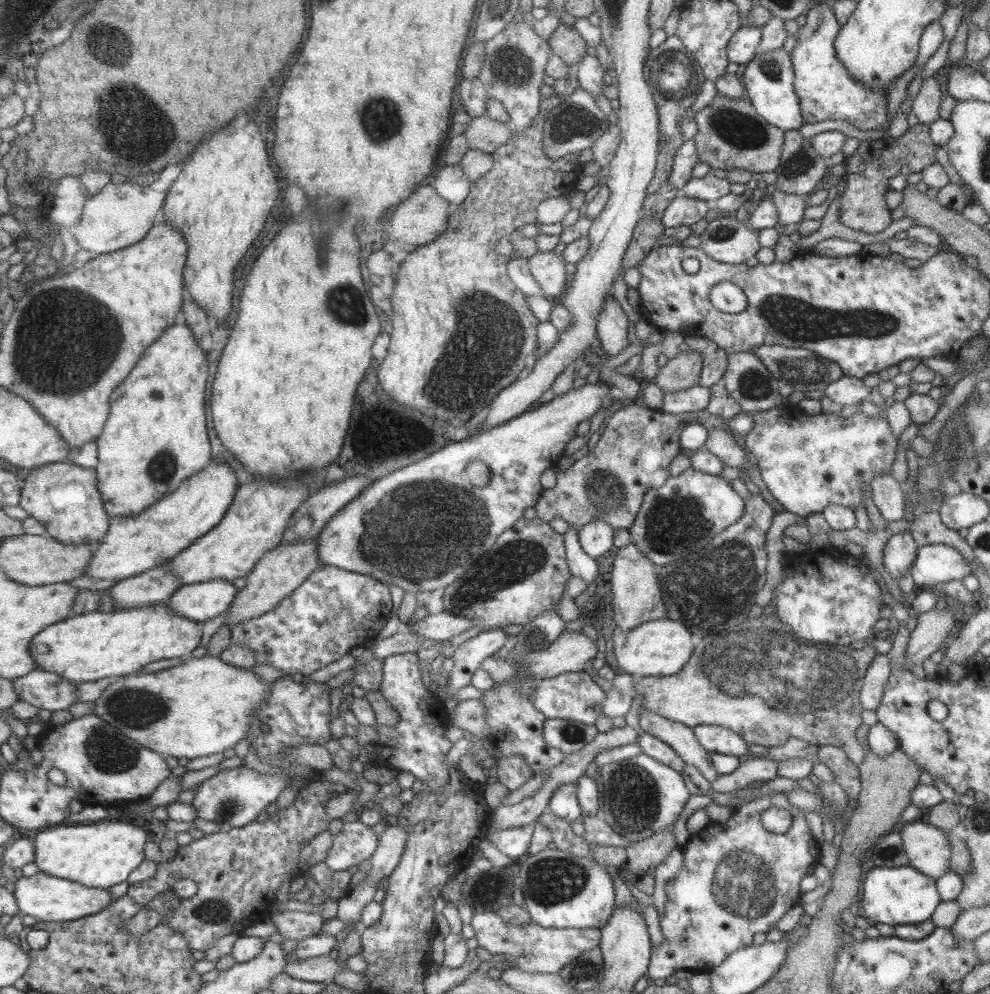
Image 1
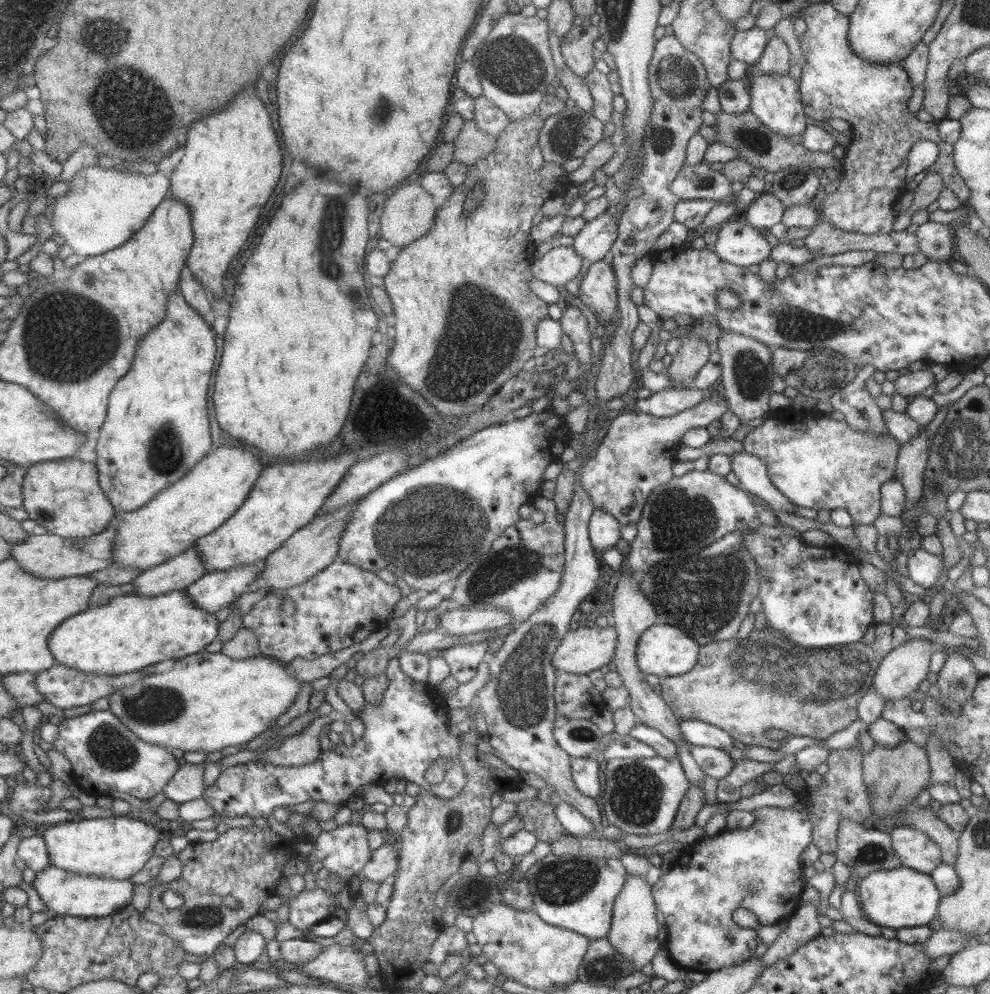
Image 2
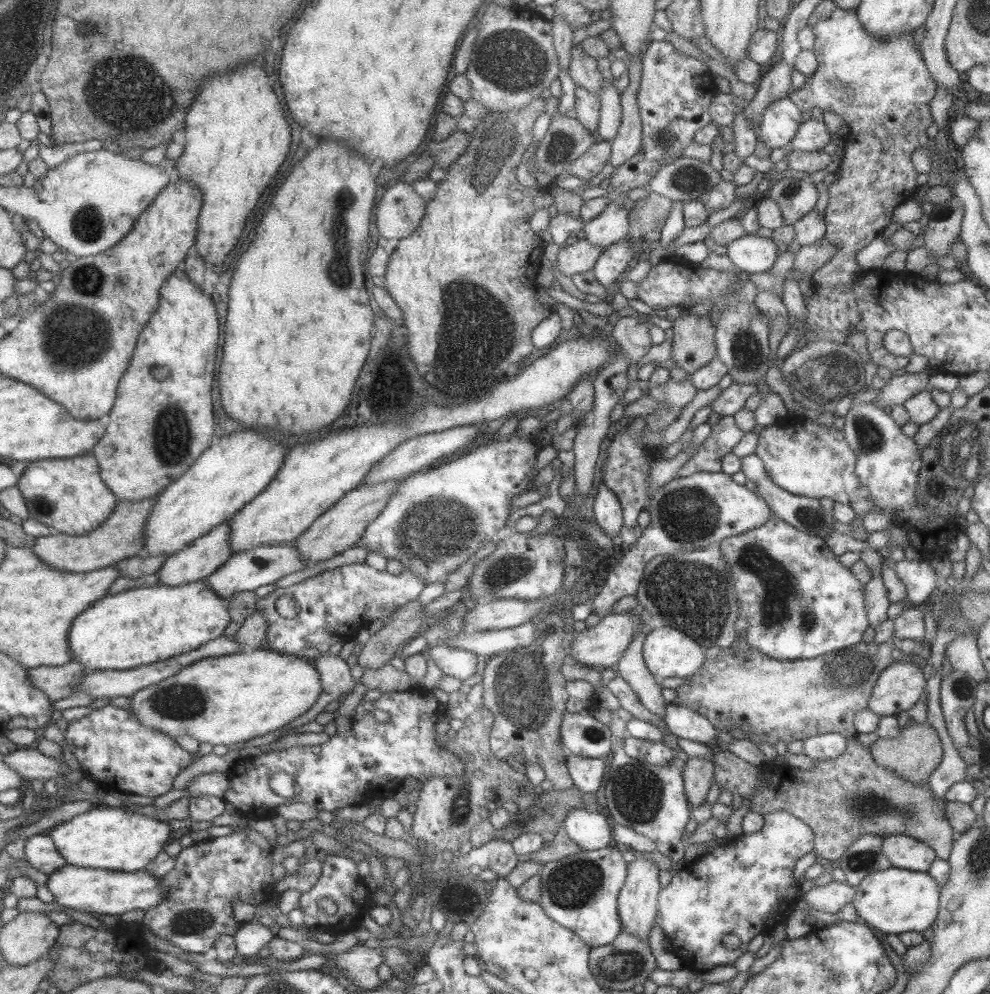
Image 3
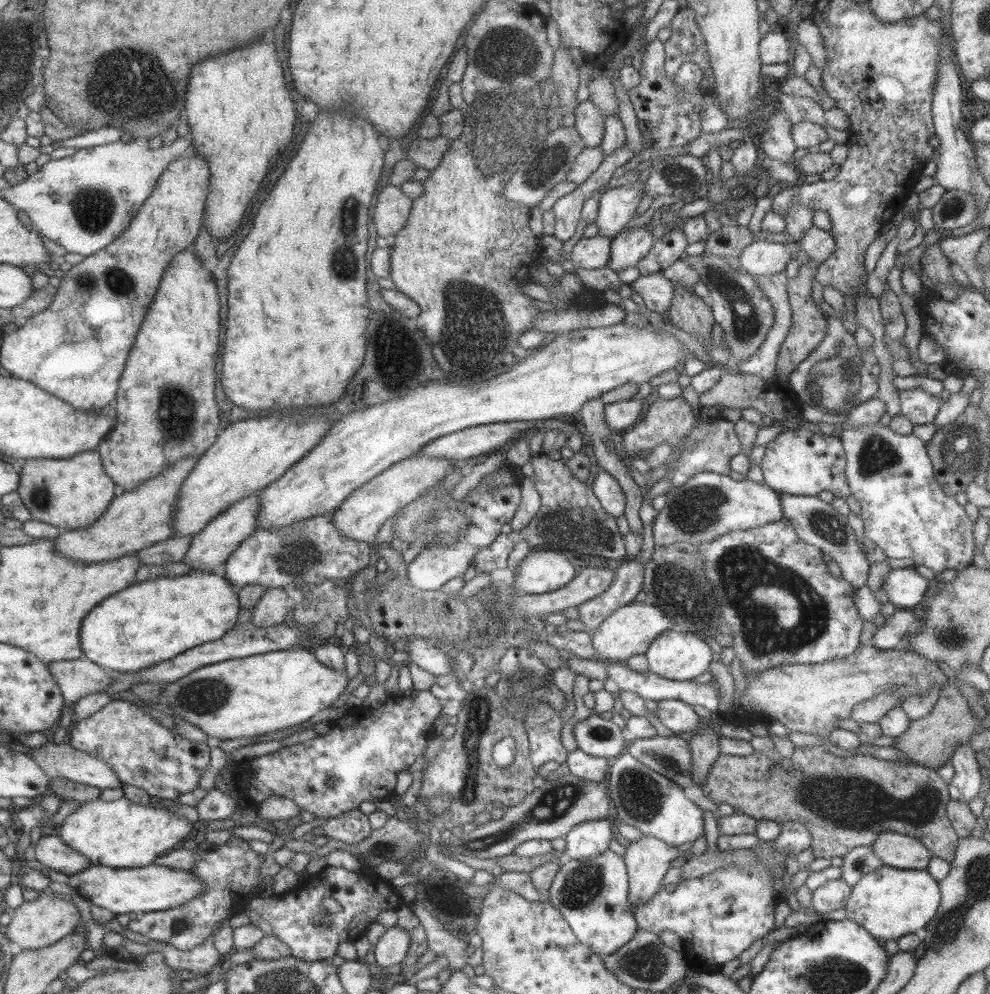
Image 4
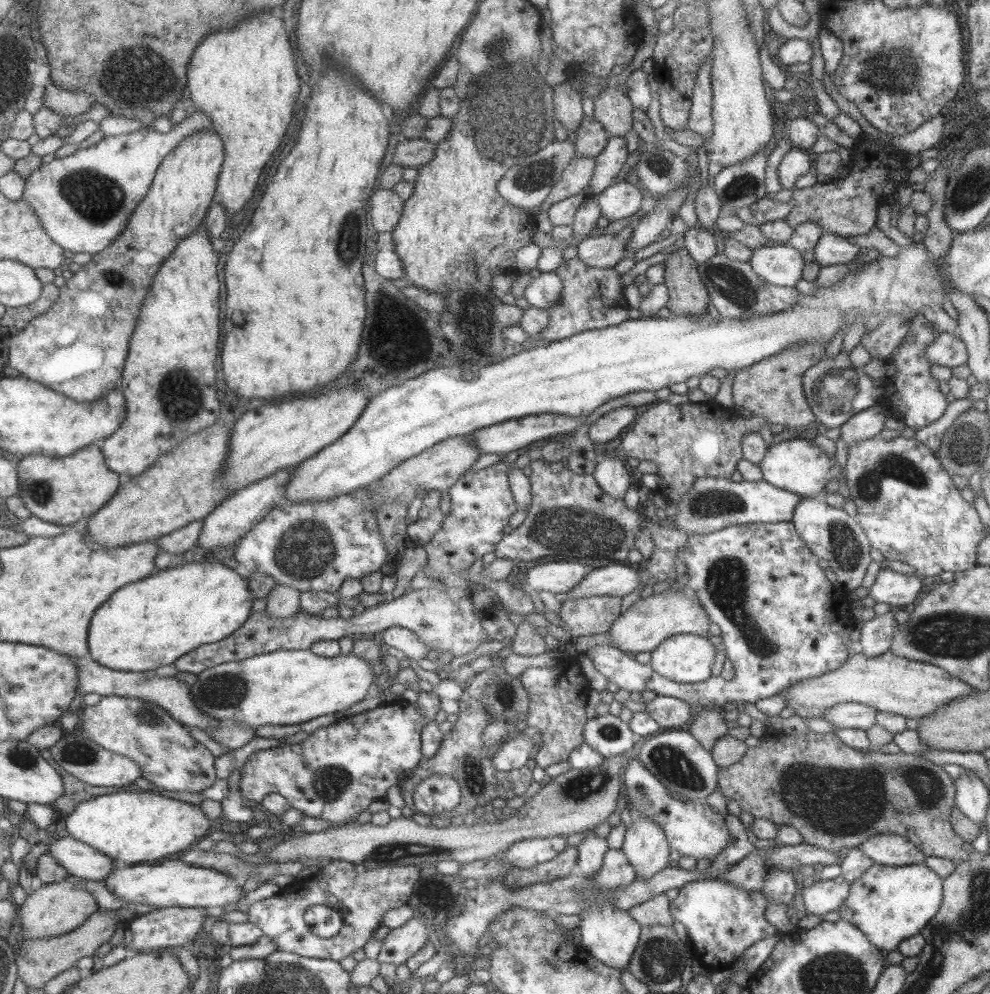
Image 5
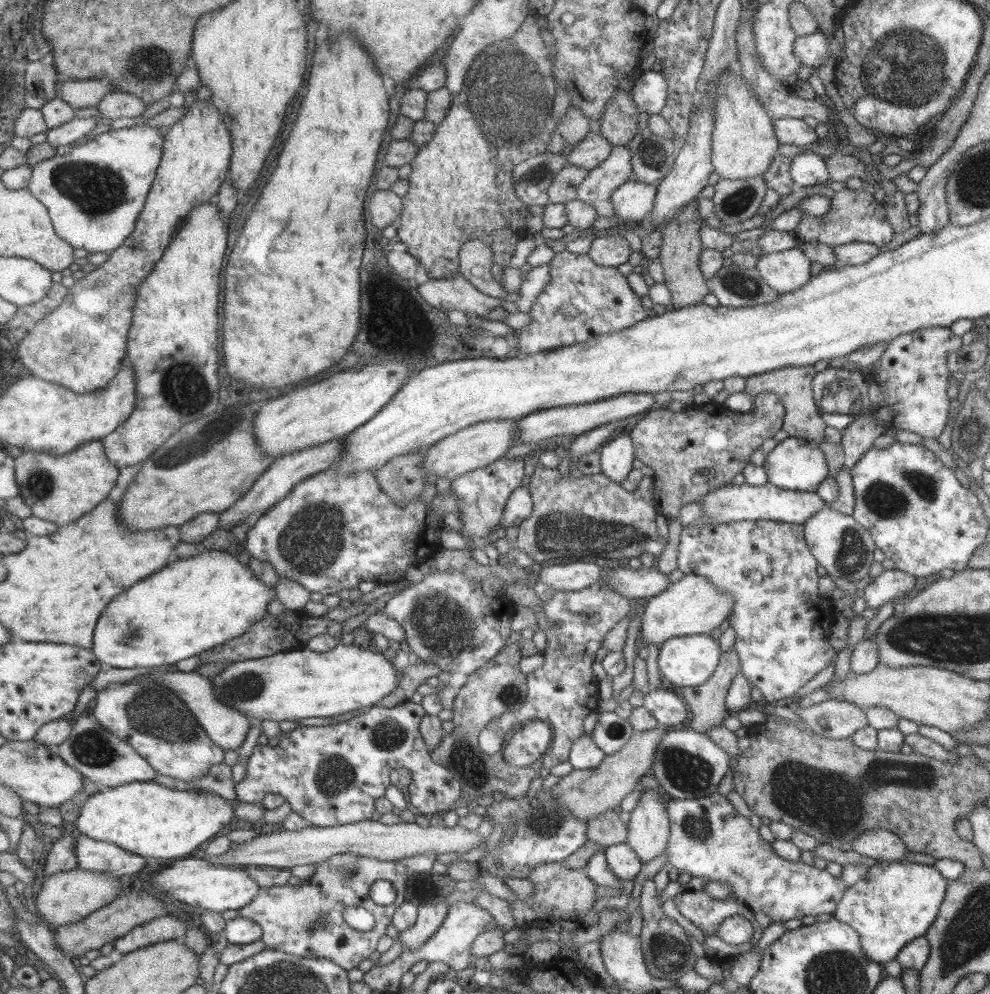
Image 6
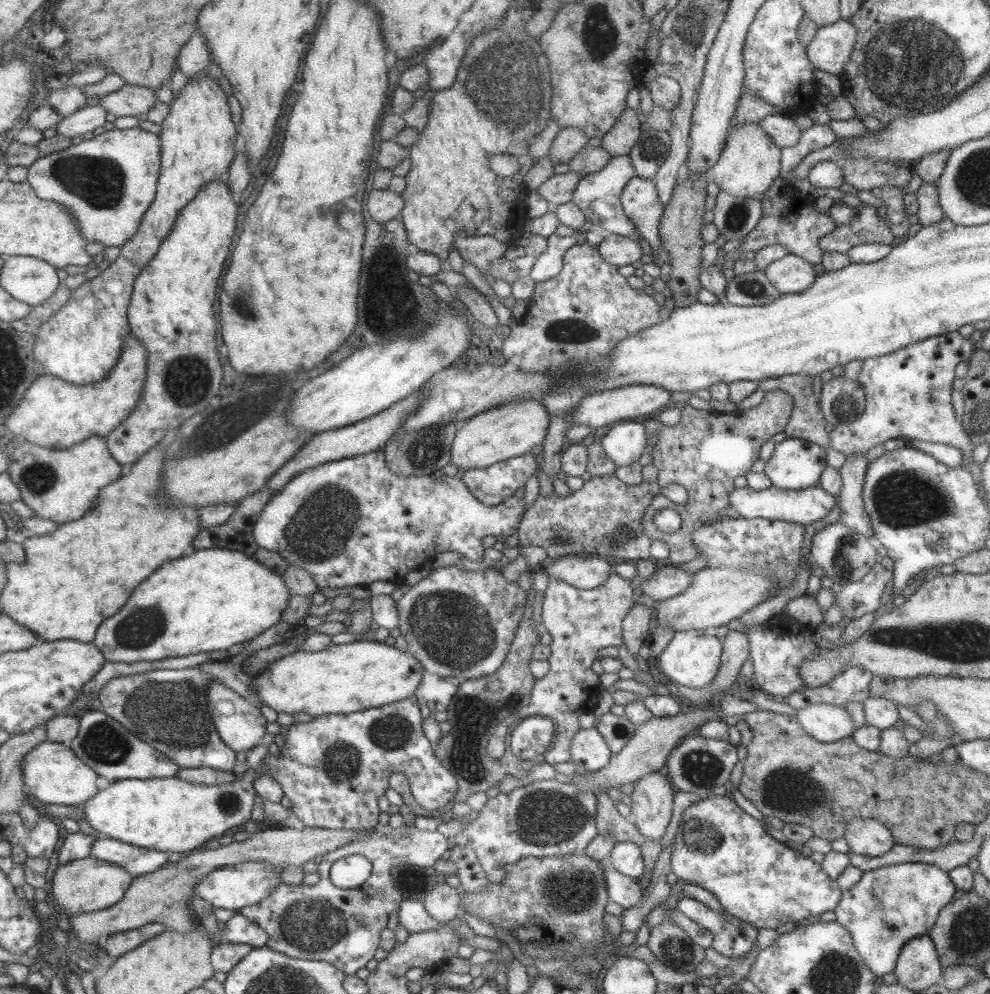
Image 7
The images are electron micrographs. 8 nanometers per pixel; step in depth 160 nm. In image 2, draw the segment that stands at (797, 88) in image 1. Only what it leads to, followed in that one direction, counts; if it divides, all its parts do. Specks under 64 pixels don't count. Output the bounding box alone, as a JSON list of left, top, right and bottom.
[798,2,970,235]

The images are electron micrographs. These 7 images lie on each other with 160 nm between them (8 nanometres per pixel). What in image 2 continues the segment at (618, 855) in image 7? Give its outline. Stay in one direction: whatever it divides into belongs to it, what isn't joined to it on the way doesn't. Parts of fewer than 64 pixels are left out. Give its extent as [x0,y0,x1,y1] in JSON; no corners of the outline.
[524,854,627,939]

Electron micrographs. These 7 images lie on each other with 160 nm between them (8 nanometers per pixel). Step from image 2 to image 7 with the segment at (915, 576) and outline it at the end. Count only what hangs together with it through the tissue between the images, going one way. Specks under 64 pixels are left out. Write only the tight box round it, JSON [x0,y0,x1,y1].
[834,563,891,620]

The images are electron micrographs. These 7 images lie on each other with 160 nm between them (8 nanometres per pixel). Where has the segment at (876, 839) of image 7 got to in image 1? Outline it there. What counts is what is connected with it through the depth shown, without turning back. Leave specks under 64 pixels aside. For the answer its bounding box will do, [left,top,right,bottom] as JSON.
[896,820,951,880]

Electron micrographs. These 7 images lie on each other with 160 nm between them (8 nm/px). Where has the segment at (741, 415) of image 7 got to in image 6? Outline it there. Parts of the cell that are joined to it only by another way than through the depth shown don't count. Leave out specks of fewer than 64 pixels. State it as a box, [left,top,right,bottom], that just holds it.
[628,392,784,521]

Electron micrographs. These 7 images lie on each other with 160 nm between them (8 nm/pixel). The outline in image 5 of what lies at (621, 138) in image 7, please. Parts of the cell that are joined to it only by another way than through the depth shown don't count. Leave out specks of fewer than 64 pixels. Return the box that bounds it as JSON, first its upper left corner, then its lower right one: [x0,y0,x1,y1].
[592,87,631,138]

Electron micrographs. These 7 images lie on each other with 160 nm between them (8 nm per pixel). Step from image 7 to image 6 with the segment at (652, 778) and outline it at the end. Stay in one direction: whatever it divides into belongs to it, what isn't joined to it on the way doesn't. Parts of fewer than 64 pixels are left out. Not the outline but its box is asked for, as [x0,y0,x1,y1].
[622,790,670,864]

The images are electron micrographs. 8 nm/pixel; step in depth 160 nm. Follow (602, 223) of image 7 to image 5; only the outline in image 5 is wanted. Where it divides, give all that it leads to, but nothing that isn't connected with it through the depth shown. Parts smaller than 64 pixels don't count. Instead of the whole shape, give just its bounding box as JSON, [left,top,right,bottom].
[587,136,627,196]

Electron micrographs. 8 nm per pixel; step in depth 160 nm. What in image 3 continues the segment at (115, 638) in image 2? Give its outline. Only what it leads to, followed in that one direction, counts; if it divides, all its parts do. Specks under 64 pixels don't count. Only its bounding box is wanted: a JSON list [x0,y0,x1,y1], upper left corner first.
[69,579,232,670]

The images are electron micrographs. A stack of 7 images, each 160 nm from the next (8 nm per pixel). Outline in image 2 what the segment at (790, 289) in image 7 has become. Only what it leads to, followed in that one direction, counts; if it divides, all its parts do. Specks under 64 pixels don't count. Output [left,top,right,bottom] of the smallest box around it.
[713,221,771,268]

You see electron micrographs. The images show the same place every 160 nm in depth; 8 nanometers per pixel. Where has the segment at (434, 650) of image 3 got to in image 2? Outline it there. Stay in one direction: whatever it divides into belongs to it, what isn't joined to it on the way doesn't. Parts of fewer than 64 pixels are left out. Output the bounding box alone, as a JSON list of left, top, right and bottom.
[442,641,491,683]

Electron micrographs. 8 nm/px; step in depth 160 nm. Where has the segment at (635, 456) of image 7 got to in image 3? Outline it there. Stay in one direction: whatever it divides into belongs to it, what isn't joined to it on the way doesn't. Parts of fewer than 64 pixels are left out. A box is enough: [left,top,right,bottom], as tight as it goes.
[591,484,622,537]

